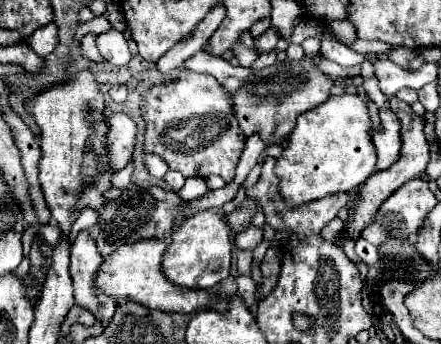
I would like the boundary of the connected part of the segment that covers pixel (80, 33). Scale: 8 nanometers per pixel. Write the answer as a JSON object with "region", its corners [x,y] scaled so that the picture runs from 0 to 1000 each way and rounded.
{"region":[[[236,47],[218,49],[200,64],[184,67],[170,90],[168,113],[181,122],[200,96],[224,102],[252,81],[252,67]]]}

